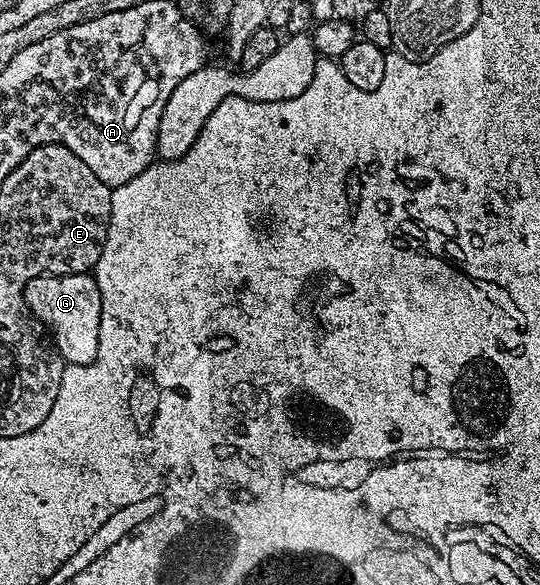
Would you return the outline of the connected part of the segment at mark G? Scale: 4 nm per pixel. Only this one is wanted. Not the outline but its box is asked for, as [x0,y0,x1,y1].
[26,272,100,364]

